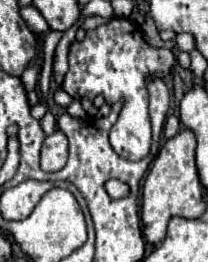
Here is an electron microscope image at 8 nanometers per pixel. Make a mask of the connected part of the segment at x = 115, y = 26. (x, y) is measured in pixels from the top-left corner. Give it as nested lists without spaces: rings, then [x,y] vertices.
[[[114,17],[110,23],[100,25],[98,29],[86,31],[84,41],[70,45],[70,69],[64,77],[64,91],[74,99],[94,99],[102,95],[108,105],[122,101],[118,121],[112,125],[110,143],[120,157],[130,161],[140,161],[150,151],[150,115],[148,115],[148,87],[146,79],[152,77],[164,79],[176,63],[176,55],[164,47],[152,47],[146,43],[142,29],[130,19]]]

